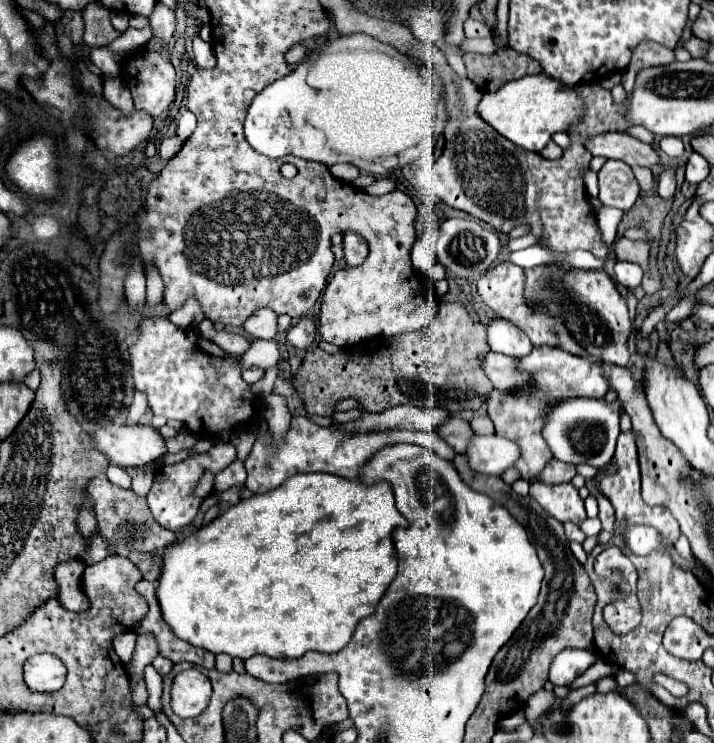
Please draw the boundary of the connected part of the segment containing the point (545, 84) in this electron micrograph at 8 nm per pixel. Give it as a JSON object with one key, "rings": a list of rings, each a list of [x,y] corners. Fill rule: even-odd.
{"rings":[[[545,74],[525,76],[521,80],[509,82],[493,94],[485,94],[479,102],[479,114],[487,124],[491,124],[513,144],[533,152],[541,152],[555,132],[567,132],[583,116],[583,112],[585,102],[581,100],[579,92],[573,86],[559,84]]]}

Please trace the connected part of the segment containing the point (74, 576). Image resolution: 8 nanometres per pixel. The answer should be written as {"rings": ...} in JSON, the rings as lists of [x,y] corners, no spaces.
{"rings":[[[79,558],[61,562],[55,566],[55,582],[59,586],[59,604],[71,612],[85,612],[91,604],[89,598],[83,596],[83,570],[85,562]]]}

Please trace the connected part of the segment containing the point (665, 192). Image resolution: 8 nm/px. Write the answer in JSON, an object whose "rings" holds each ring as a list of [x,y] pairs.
{"rings":[[[663,168],[663,172],[661,172],[661,176],[659,176],[659,180],[657,180],[657,192],[659,192],[659,196],[663,198],[663,200],[673,200],[675,198],[675,186],[677,186],[677,182],[675,182],[675,172],[671,170],[671,168]]]}

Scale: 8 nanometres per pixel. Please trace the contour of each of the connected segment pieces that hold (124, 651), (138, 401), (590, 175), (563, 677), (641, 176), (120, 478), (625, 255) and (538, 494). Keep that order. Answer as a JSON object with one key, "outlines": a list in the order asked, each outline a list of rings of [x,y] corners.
{"outlines":[[[[123,632],[123,634],[115,636],[115,640],[113,640],[113,648],[115,648],[117,656],[119,656],[125,664],[131,662],[133,648],[135,648],[135,640],[137,640],[137,636],[135,636],[133,632]]],[[[135,392],[135,398],[133,398],[133,404],[131,404],[131,410],[129,410],[127,424],[139,424],[139,418],[145,414],[145,410],[147,410],[147,402],[143,400],[143,396],[139,392]]],[[[587,168],[583,172],[583,184],[585,184],[585,190],[589,196],[597,196],[597,172]]],[[[565,648],[551,662],[549,680],[555,686],[567,686],[577,676],[581,676],[591,664],[595,664],[595,660],[597,660],[597,650],[595,648],[585,648],[585,650]]],[[[635,166],[633,172],[635,172],[635,178],[637,178],[639,186],[641,186],[641,188],[647,188],[647,192],[651,192],[651,190],[653,190],[653,184],[655,184],[653,172],[651,172],[649,168],[641,168],[641,166]]],[[[115,464],[109,466],[107,478],[109,478],[115,486],[119,486],[119,488],[131,488],[131,478],[129,478],[129,474],[127,474],[123,468],[115,466]]],[[[621,238],[613,244],[613,250],[621,260],[637,262],[637,264],[641,264],[643,270],[649,268],[649,256],[651,256],[652,247],[653,245],[649,242],[633,242],[627,238]]],[[[533,482],[529,494],[551,518],[559,522],[573,522],[581,526],[581,522],[587,518],[583,500],[579,498],[577,488],[573,484],[547,486],[541,482]]]]}

